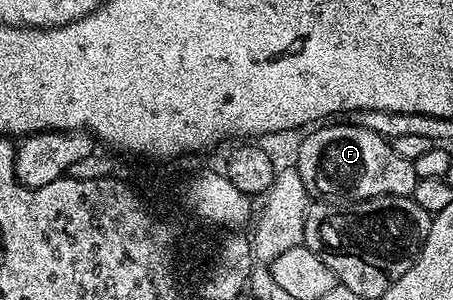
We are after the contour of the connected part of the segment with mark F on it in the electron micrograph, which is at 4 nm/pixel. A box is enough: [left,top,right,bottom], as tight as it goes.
[293,120,417,204]

